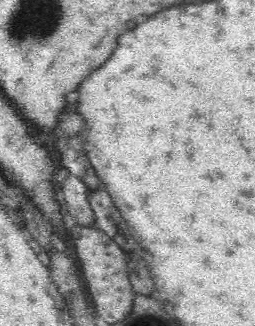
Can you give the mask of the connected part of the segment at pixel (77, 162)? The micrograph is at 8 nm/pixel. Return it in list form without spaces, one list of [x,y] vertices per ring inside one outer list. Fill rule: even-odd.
[[[58,137],[58,149],[62,158],[62,165],[68,172],[78,179],[81,179],[90,192],[98,191],[102,185],[94,173],[94,169],[88,163],[88,157],[82,149],[84,139],[82,137],[72,137],[72,139],[60,139]]]

